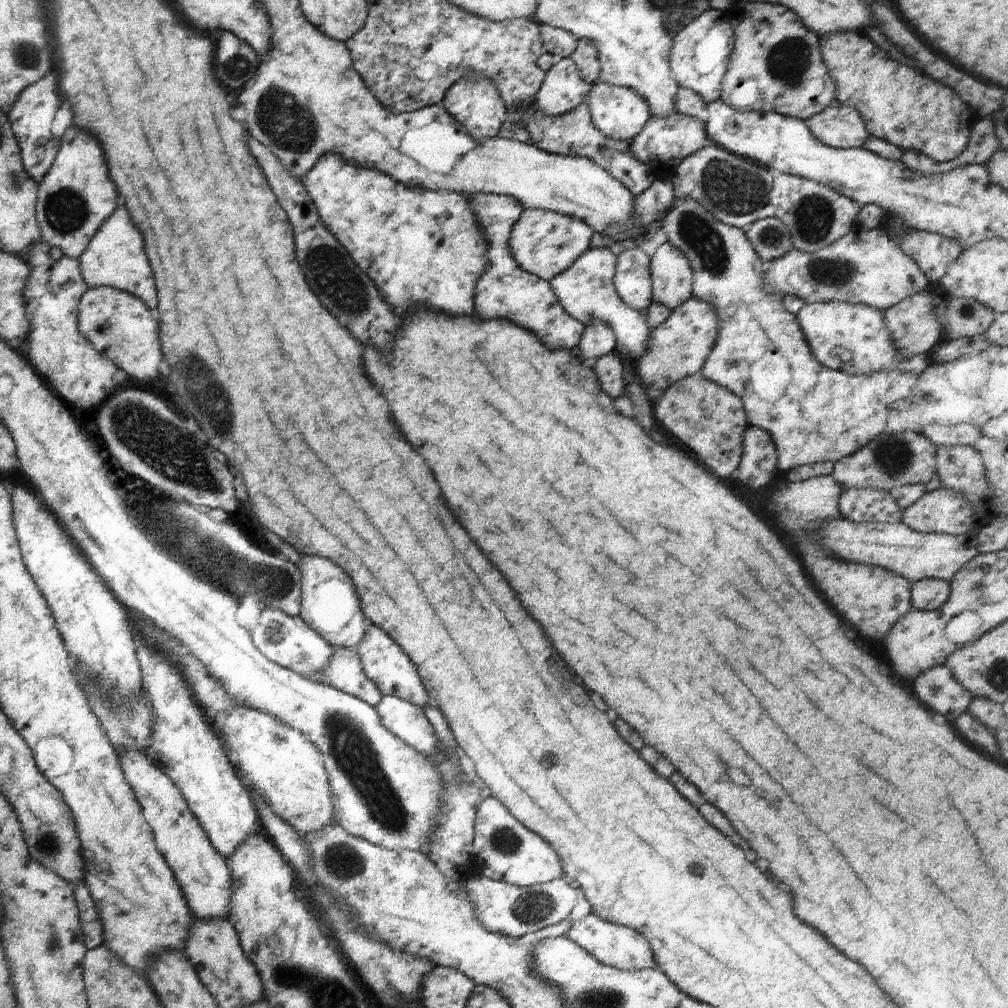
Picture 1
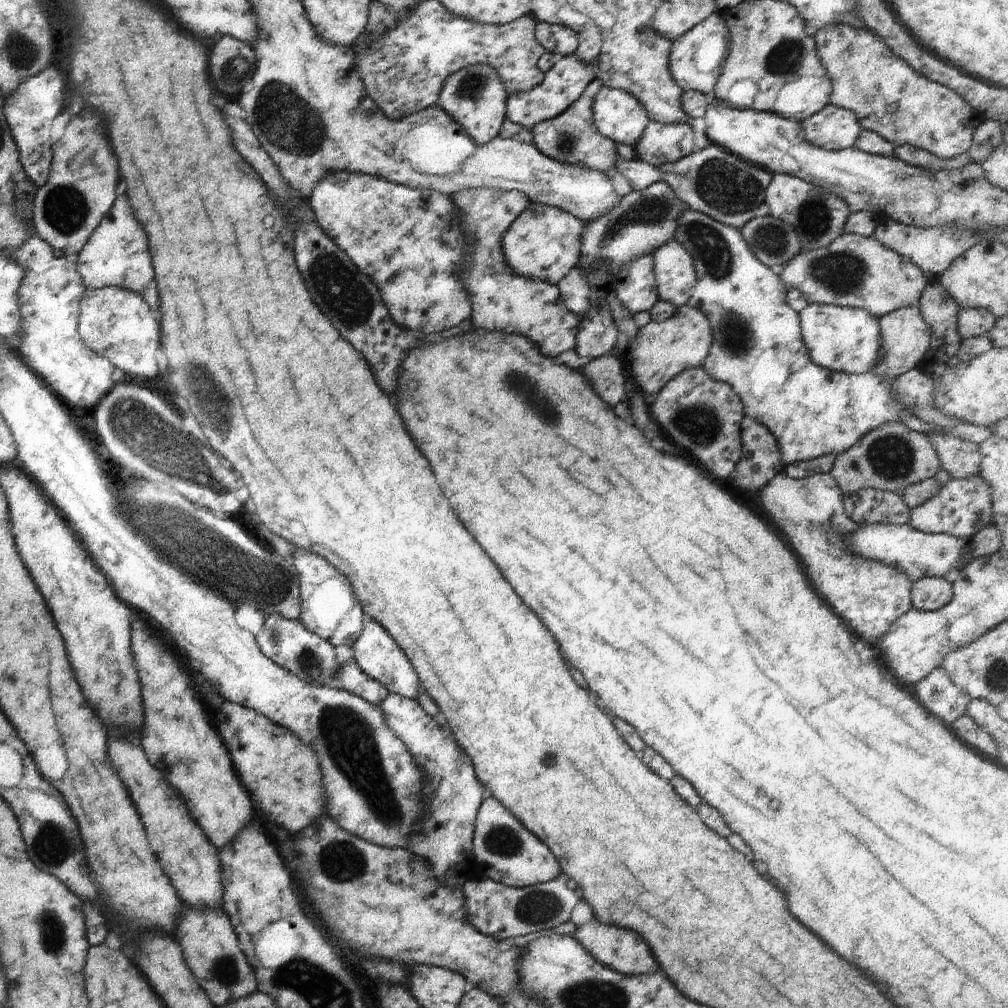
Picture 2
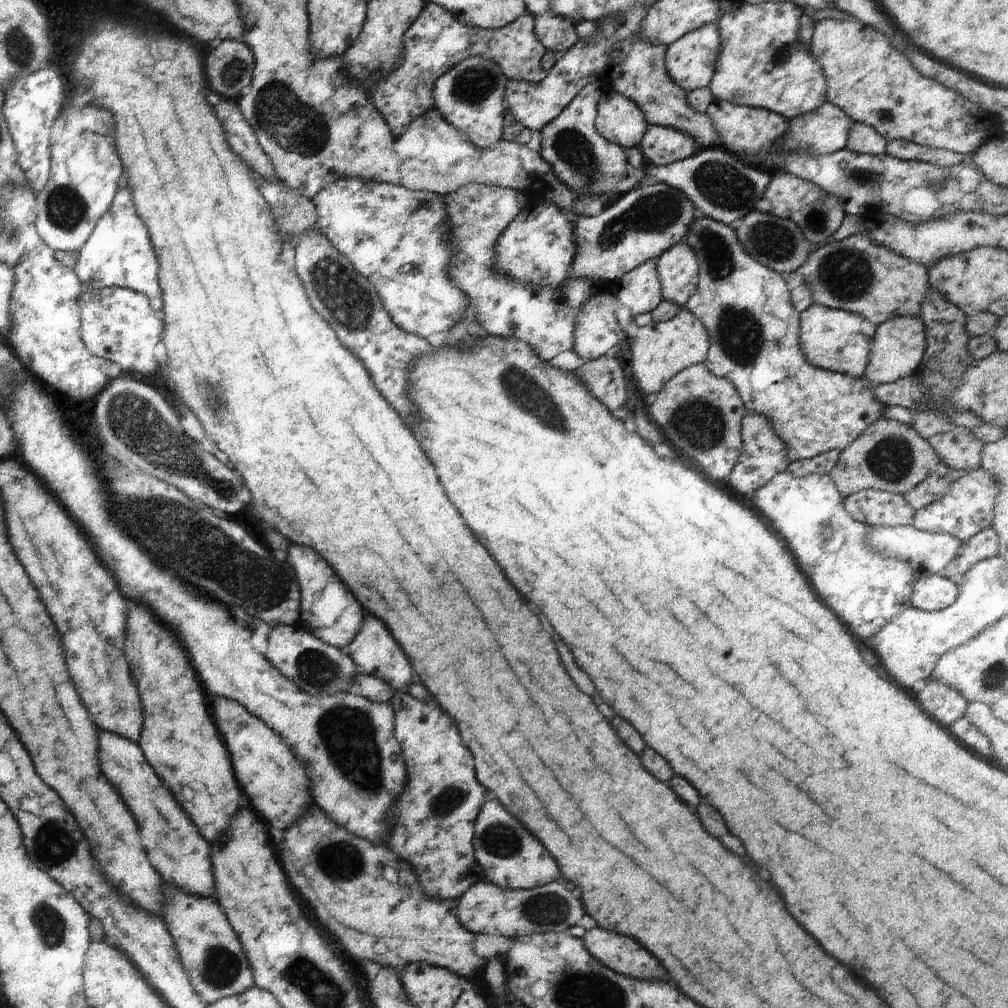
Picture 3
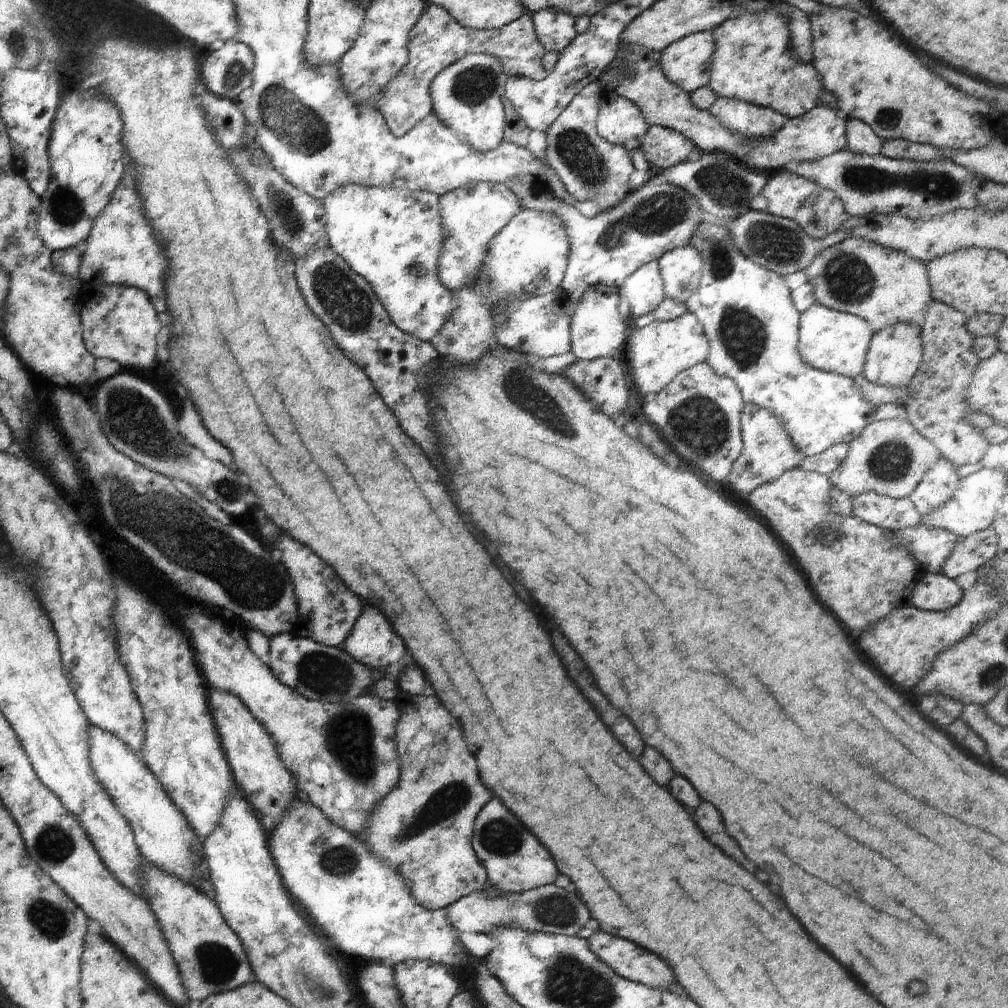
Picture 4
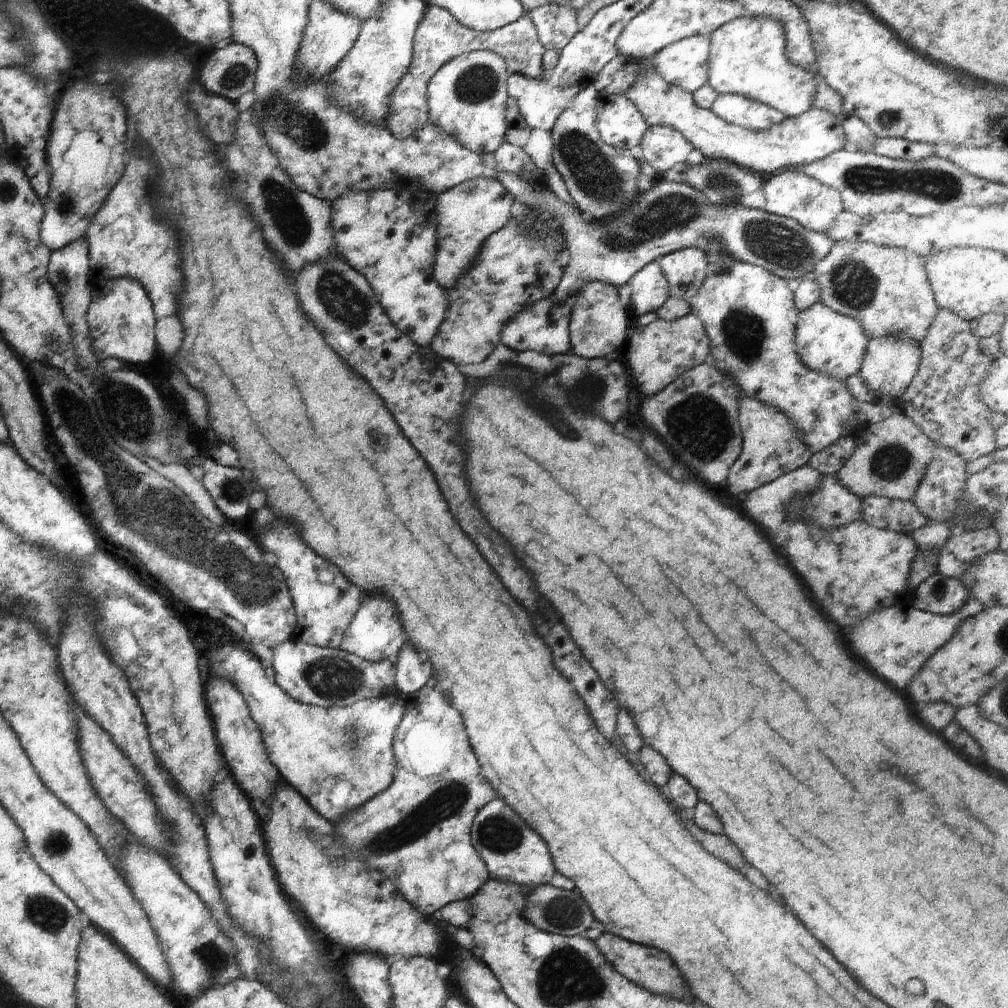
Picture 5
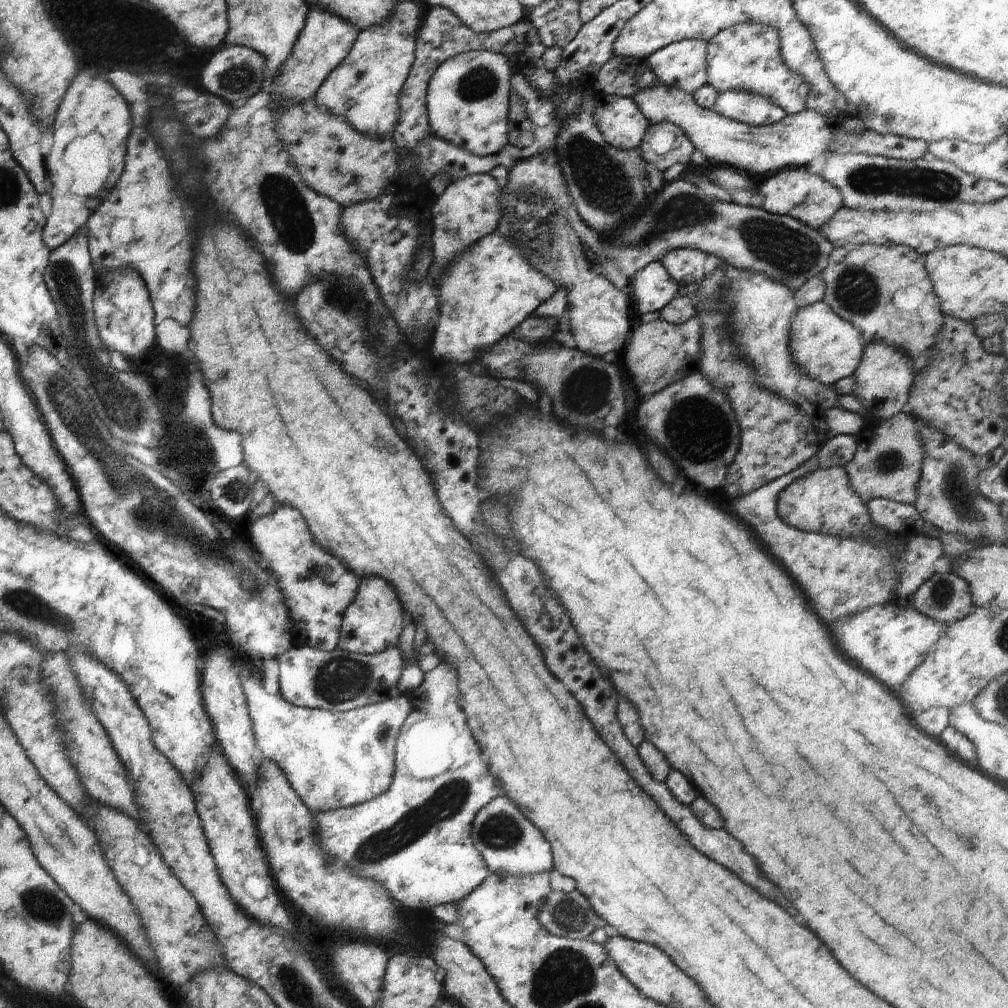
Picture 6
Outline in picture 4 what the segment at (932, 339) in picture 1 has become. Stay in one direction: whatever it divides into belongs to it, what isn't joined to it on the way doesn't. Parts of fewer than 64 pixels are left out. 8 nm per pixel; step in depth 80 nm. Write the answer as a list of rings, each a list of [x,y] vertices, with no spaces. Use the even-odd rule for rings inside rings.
[[[896,324],[876,332],[869,339],[861,376],[877,386],[903,388],[915,374],[922,355],[920,330],[915,325]]]

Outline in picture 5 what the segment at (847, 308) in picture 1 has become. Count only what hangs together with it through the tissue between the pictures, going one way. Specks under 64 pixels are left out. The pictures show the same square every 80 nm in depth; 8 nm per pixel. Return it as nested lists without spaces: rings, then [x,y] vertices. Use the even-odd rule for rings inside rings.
[[[818,300],[809,308],[798,311],[794,331],[795,352],[808,369],[840,381],[857,374],[863,360],[865,345],[869,340],[857,319],[833,312]]]

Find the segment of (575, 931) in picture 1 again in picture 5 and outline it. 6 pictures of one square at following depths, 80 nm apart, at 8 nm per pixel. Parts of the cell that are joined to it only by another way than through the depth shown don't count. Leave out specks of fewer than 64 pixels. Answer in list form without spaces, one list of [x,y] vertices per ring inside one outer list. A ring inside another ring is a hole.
[[[603,932],[593,939],[593,944],[601,953],[601,956],[628,981],[645,989],[651,994],[662,996],[664,999],[679,999],[685,1003],[691,1003],[697,1006],[697,1000],[690,994],[690,990],[685,986],[683,978],[679,980],[679,972],[677,968],[671,964],[669,956],[655,950],[655,948],[647,948],[641,944],[631,944],[628,940],[611,936],[611,934],[603,934]]]

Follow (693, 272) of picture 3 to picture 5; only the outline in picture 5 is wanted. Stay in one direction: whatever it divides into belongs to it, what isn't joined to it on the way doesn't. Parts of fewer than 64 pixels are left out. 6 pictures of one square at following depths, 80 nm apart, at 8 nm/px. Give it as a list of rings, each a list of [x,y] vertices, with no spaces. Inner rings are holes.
[[[697,247],[679,249],[656,259],[668,284],[668,296],[686,303],[697,294],[706,274],[706,256]]]

